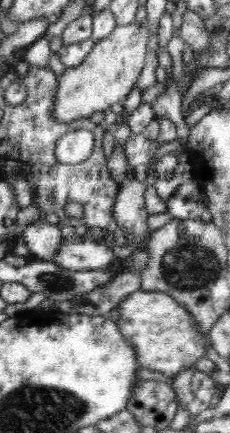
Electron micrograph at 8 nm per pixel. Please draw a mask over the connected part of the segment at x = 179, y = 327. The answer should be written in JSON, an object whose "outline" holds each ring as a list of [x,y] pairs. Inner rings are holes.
{"outline":[[[138,291],[123,298],[118,308],[120,315],[115,323],[135,349],[139,367],[173,376],[192,368],[205,355],[208,335],[199,333],[195,317],[169,294]]]}

